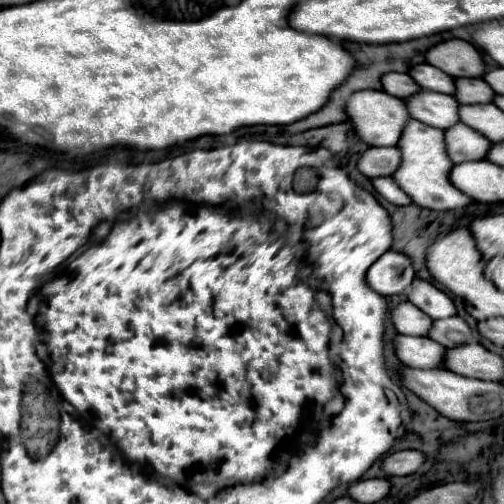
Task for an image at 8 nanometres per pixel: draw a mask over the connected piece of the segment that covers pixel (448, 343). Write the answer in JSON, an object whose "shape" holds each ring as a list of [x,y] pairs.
{"shape":[[[450,316],[444,320],[434,320],[432,328],[428,332],[428,338],[436,340],[438,344],[444,344],[444,348],[454,348],[460,344],[474,342],[472,330],[460,316]]]}

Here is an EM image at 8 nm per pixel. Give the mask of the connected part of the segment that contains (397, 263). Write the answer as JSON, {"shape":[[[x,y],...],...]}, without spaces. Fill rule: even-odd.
{"shape":[[[388,250],[384,252],[366,272],[366,282],[368,286],[382,294],[382,296],[392,296],[392,294],[402,294],[414,280],[414,268],[408,256]]]}

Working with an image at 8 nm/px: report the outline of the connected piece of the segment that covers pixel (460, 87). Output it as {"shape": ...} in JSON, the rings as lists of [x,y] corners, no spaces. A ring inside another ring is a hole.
{"shape":[[[458,78],[454,96],[456,100],[460,100],[460,104],[486,104],[492,102],[494,90],[482,78]],[[472,98],[480,98],[480,100],[472,100]]]}

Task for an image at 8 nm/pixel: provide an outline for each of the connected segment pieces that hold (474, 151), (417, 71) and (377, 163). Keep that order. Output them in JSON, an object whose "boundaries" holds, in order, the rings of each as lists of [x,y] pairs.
{"boundaries":[[[[456,124],[456,128],[446,130],[446,146],[448,146],[448,158],[454,164],[460,164],[486,158],[490,142],[484,140],[484,136],[480,136],[466,124]]],[[[416,64],[408,70],[412,80],[420,84],[423,89],[432,92],[442,92],[442,94],[452,94],[454,92],[454,78],[444,74],[442,70],[430,66],[430,64]]],[[[368,148],[360,158],[356,168],[368,176],[392,176],[392,172],[400,166],[400,150],[398,148]]]]}

